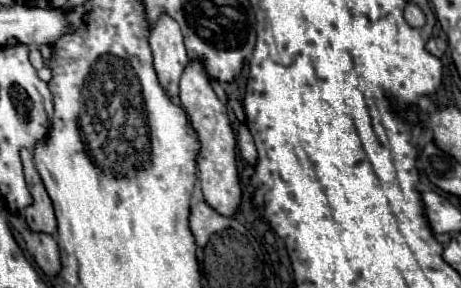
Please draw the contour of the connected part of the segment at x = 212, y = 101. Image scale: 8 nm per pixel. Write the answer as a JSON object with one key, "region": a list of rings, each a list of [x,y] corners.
{"region":[[[189,60],[181,76],[179,100],[181,106],[187,110],[191,126],[195,128],[201,142],[197,166],[199,166],[199,182],[201,182],[203,196],[207,204],[215,208],[219,214],[233,216],[241,202],[241,186],[239,186],[237,164],[235,164],[235,136],[227,118],[227,106],[215,96],[207,70],[203,68],[203,60]]]}

